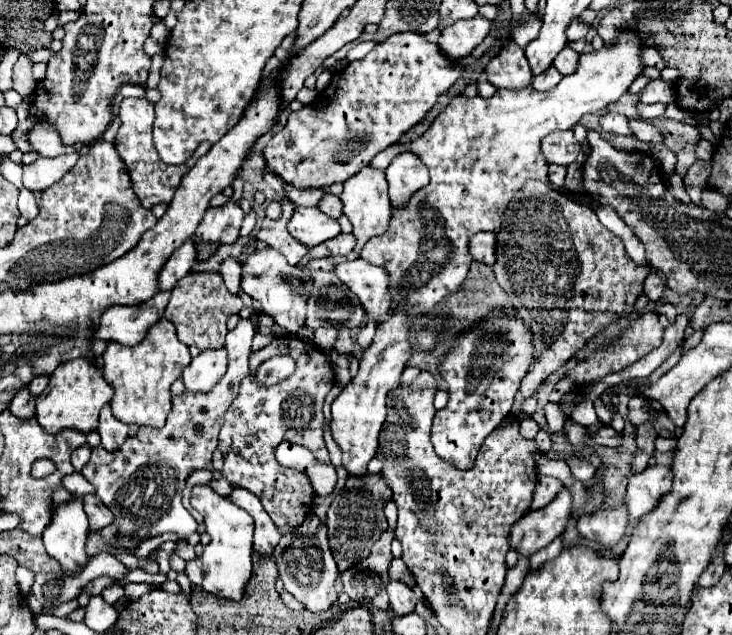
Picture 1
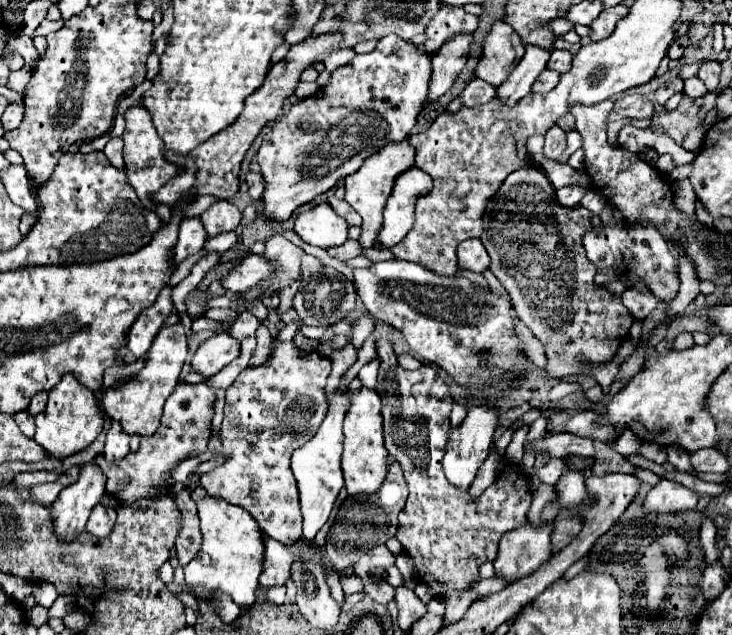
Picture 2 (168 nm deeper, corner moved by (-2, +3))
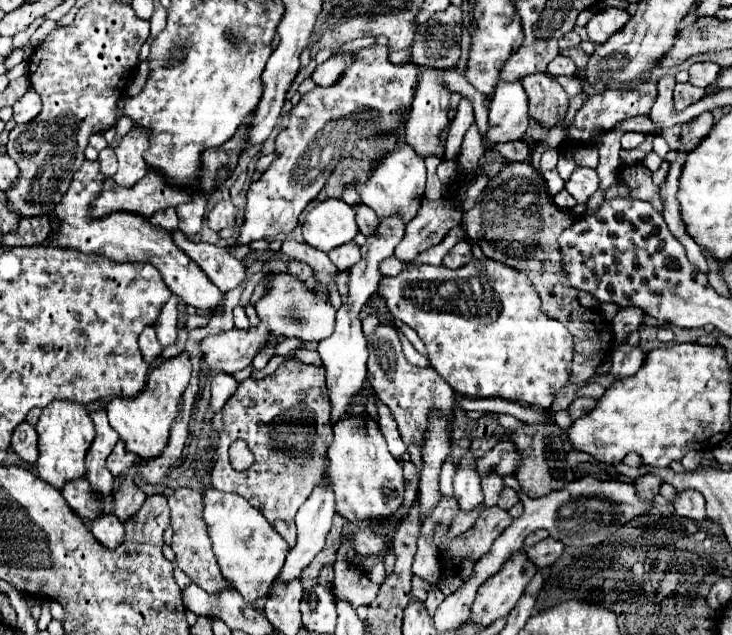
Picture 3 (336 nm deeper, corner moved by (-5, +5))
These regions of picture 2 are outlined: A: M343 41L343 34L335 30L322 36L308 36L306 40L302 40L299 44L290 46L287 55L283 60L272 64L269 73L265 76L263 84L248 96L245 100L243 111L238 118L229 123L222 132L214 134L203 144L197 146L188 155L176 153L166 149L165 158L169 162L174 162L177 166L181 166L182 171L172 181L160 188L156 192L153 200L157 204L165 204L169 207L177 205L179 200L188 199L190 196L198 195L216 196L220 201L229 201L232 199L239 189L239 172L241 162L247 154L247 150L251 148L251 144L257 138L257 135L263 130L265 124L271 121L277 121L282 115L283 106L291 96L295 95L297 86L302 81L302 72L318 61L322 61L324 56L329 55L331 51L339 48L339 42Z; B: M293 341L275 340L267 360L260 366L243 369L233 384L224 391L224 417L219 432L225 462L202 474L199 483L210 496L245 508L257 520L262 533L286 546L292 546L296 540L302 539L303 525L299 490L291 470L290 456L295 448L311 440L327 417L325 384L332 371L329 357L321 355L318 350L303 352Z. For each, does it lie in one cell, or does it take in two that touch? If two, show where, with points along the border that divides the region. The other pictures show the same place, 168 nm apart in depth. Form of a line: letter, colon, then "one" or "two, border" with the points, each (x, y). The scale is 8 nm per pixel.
A: one
B: one

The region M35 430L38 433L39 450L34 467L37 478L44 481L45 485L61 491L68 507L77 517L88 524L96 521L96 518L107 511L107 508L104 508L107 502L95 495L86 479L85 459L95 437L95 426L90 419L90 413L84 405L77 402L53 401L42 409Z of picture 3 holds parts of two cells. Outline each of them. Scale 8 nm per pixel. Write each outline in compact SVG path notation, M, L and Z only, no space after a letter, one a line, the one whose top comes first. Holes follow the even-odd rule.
M53 401L42 409L35 430L38 433L39 456L34 471L40 481L61 491L68 482L86 477L85 459L95 437L95 426L84 405Z
M86 477L79 478L79 481L68 482L61 493L73 514L88 524L96 521L96 518L107 511L107 508L104 508L107 502L95 495Z

